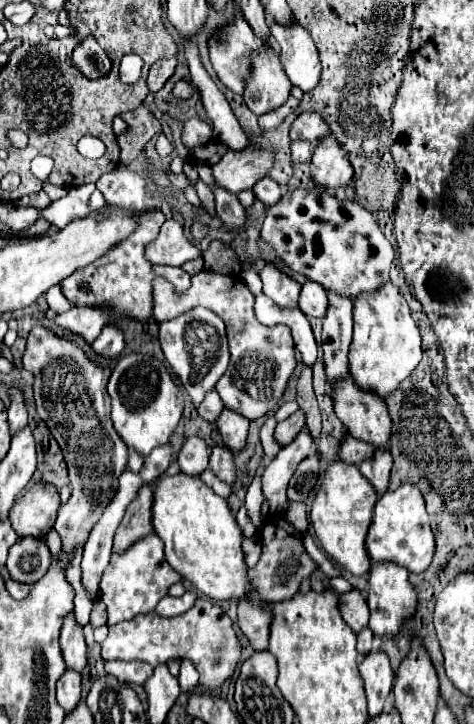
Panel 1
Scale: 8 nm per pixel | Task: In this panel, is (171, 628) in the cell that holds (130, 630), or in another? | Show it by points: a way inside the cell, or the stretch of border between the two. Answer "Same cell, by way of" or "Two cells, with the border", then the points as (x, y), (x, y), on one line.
Same cell, by way of (141, 630)

